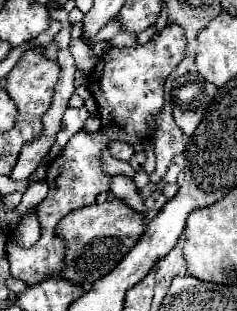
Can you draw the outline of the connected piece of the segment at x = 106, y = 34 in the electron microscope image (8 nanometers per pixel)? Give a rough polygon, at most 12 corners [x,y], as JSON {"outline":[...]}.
{"outline":[[112,20],[87,44],[109,41],[118,34],[120,22]]}

